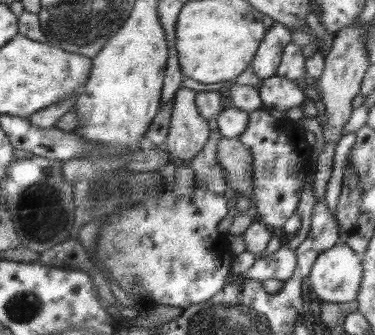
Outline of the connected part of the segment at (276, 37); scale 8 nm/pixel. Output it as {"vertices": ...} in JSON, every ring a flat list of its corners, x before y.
{"vertices":[[274,22,268,33,264,34,264,41,260,42,259,53,252,62,252,70,261,80,274,76,280,64,284,48,292,42,290,37,293,30,288,26]]}

